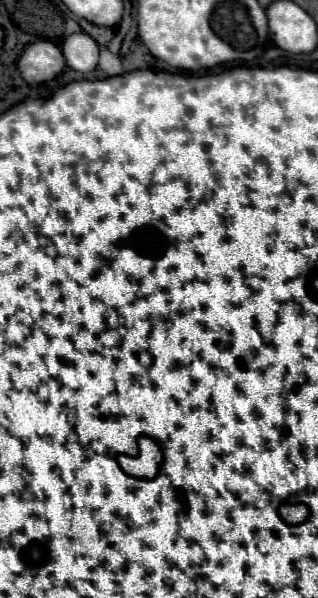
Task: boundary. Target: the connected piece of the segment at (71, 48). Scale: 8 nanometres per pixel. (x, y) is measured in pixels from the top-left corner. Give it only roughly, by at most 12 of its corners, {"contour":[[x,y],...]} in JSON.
{"contour":[[84,32],[62,44],[66,65],[92,72],[98,44]]}

